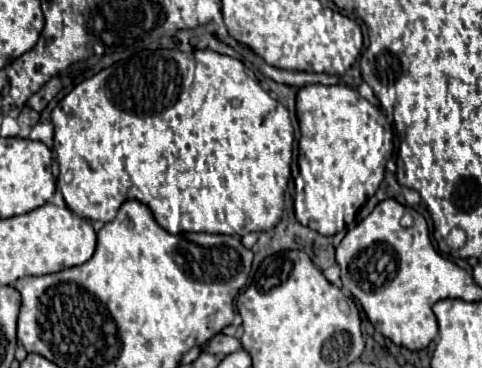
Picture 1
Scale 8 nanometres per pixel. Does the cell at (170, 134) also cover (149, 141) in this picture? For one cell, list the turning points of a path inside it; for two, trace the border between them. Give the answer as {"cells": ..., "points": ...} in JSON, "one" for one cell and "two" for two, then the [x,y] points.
{"cells":"one","points":[[160,140]]}

